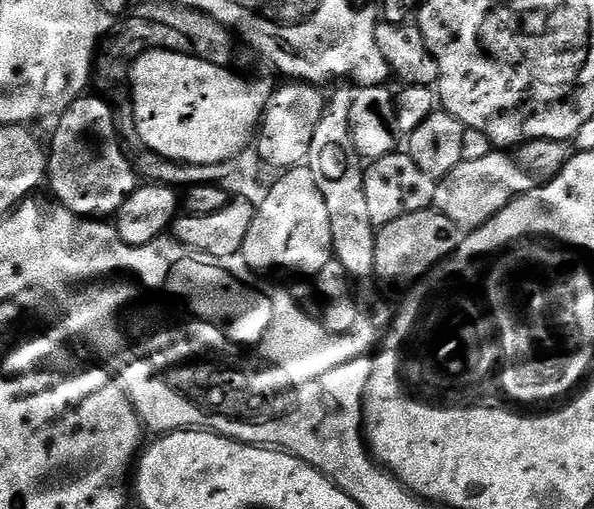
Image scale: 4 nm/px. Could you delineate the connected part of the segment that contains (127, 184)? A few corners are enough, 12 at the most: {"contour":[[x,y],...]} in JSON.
{"contour":[[82,94],[56,120],[47,187],[113,217],[139,176],[114,108]]}

